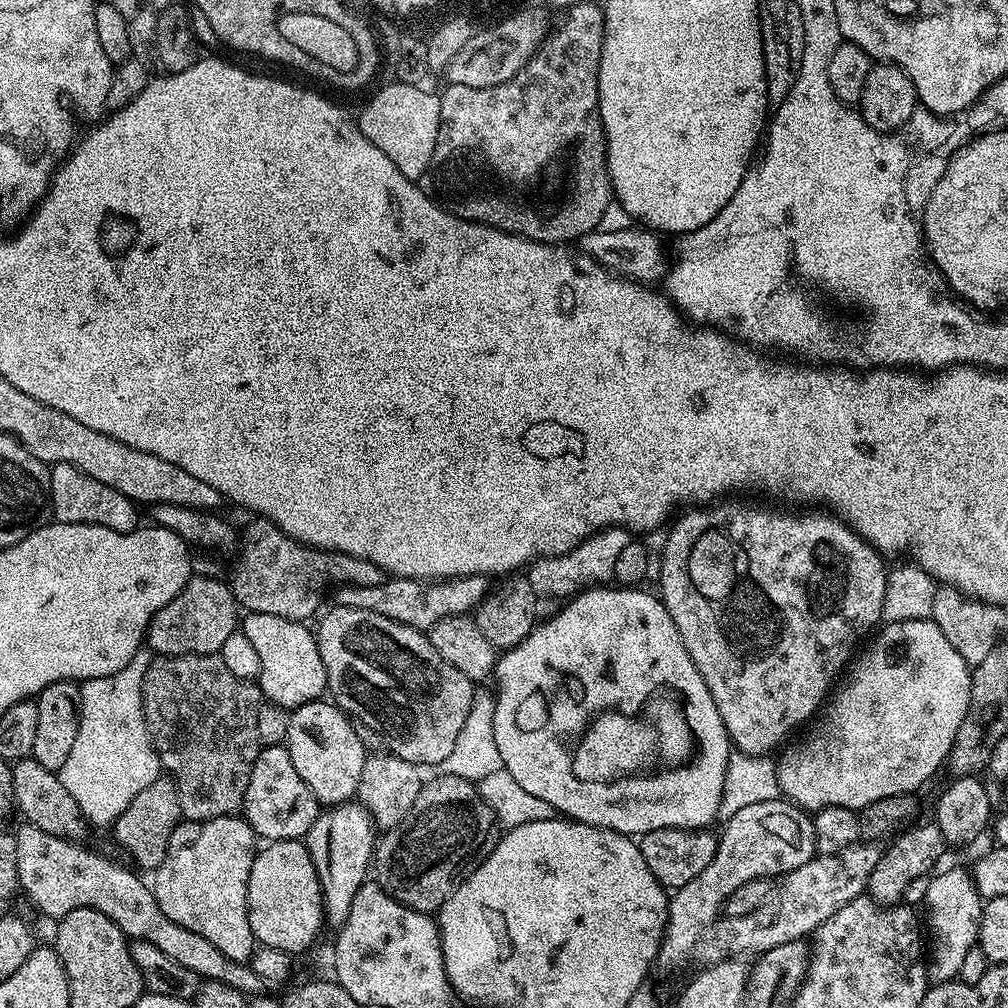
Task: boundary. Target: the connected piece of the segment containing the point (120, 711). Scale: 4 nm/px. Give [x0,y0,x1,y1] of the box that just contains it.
[59,647,161,825]

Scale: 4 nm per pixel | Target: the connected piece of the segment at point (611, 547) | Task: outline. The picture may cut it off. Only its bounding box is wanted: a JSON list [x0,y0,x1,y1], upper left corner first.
[526,528,630,601]

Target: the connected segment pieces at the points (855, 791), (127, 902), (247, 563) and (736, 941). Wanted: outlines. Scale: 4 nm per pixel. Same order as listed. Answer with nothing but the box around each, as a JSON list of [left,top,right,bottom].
[[775,618,973,810],[15,822,264,996],[230,516,386,622],[706,842,882,962]]

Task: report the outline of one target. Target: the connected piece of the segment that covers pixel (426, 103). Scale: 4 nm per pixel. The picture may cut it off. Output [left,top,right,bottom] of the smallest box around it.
[358,83,440,181]

